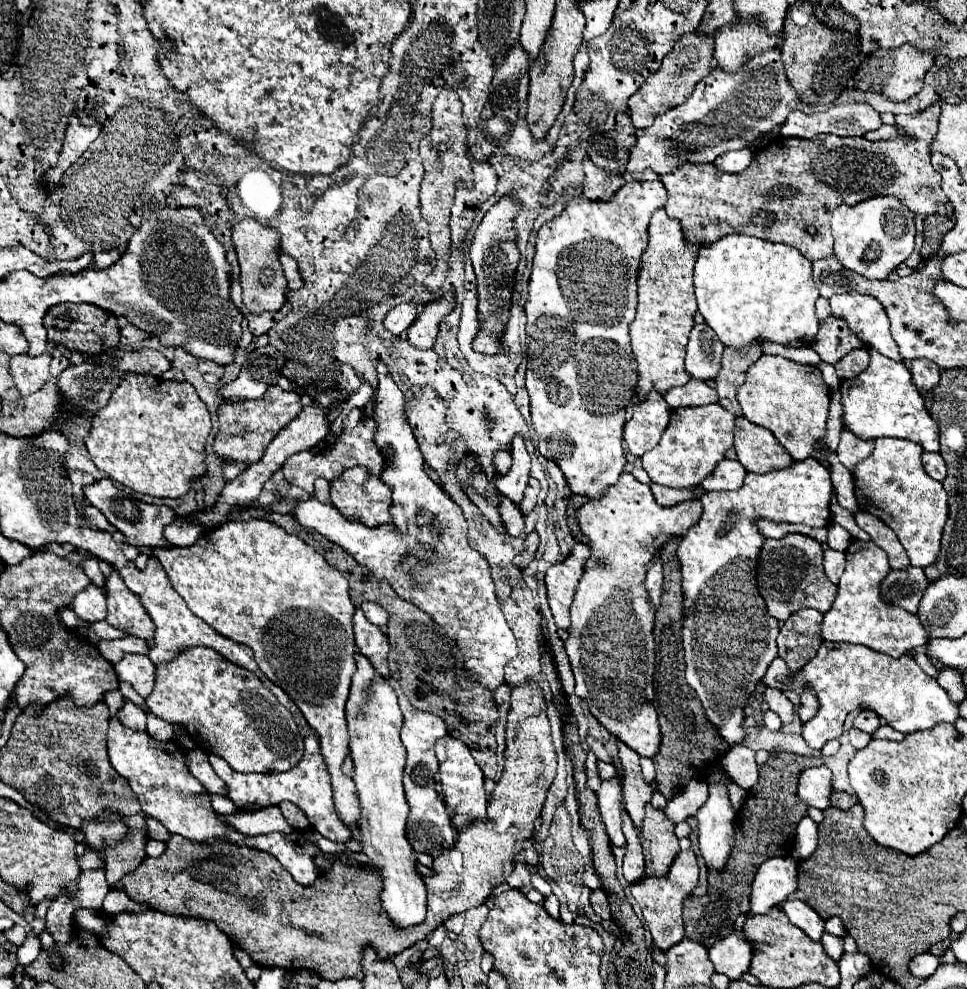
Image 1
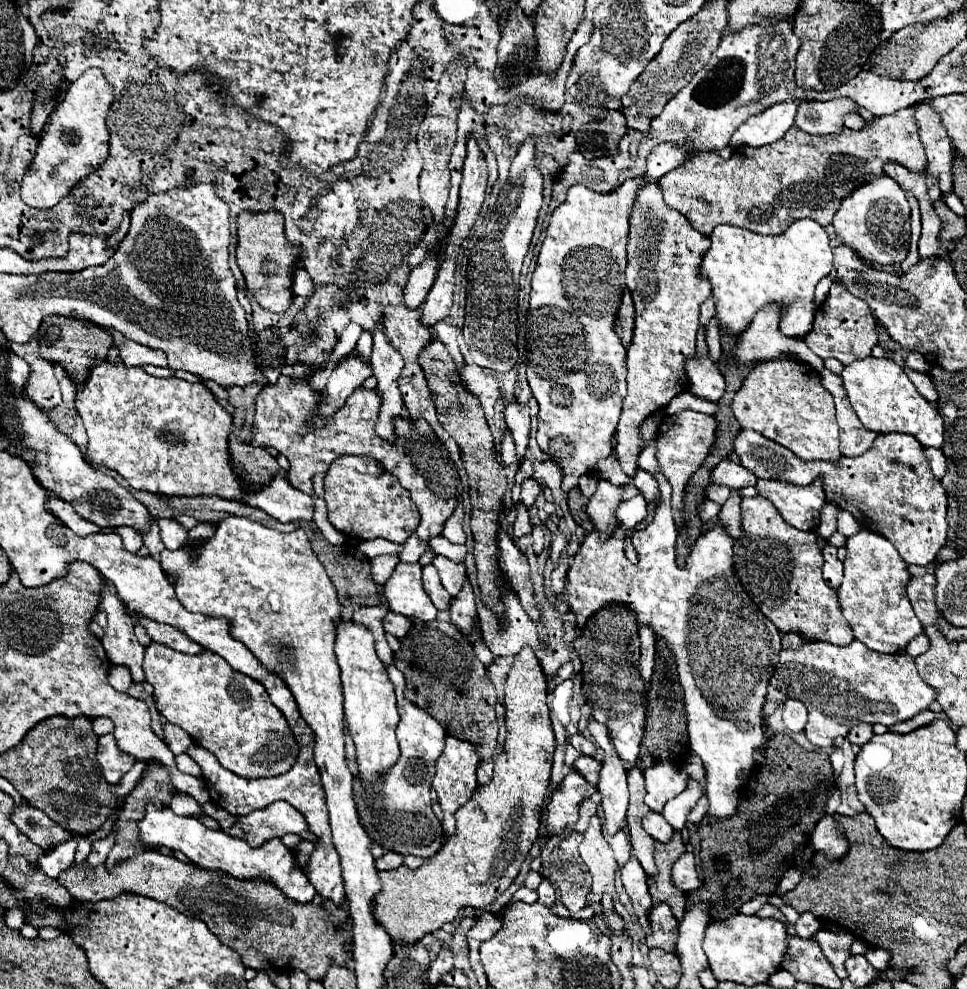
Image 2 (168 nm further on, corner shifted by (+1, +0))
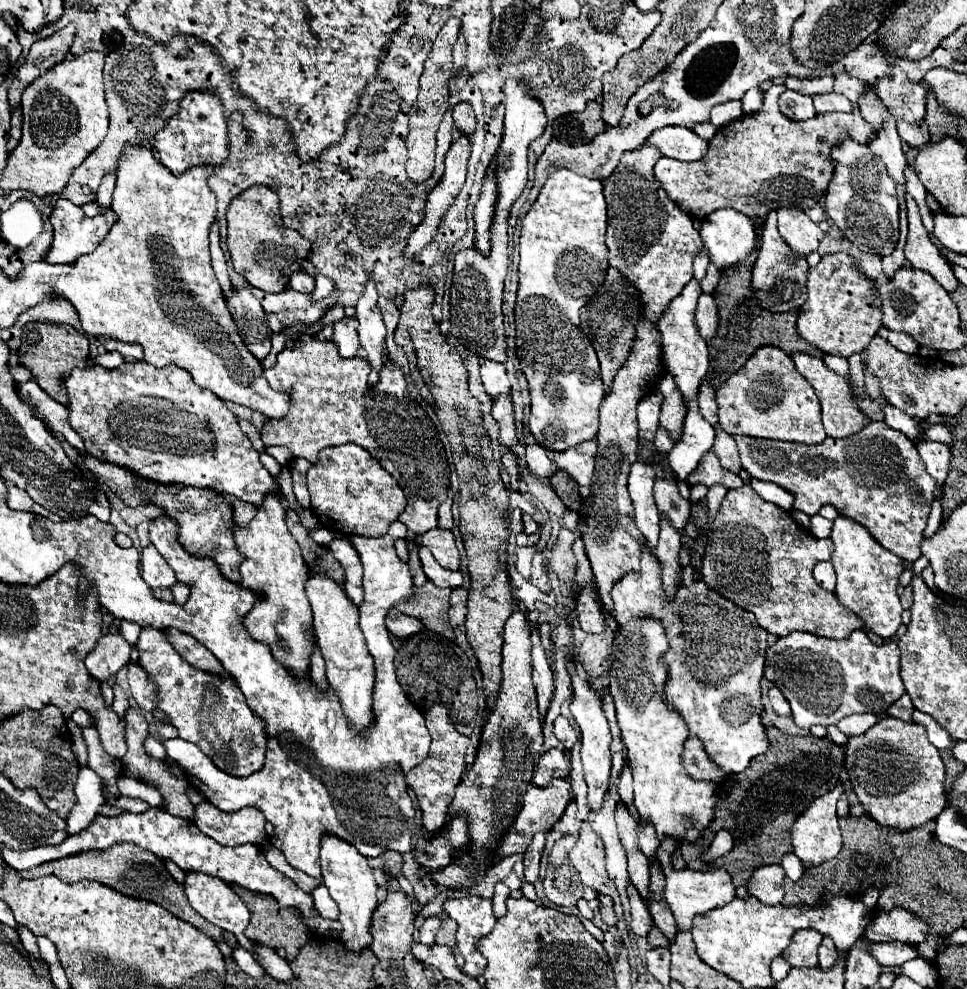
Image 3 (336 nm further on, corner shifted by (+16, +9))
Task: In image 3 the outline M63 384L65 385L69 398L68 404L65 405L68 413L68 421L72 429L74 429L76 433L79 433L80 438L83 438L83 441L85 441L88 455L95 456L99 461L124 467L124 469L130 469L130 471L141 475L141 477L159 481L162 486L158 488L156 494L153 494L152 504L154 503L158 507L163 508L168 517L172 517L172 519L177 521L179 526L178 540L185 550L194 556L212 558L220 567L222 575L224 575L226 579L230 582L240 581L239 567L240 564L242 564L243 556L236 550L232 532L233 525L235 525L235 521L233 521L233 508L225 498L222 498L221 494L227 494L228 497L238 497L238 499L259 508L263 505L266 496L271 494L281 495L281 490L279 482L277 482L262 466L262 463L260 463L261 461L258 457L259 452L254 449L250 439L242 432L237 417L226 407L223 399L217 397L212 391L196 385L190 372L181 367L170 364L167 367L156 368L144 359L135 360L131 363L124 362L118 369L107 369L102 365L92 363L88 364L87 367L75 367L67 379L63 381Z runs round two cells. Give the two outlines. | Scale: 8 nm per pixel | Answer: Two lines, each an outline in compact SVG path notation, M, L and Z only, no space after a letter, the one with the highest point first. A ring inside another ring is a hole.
M135 360L131 363L124 362L118 369L107 369L102 365L88 364L87 367L75 367L65 381L68 404L65 405L68 413L68 421L72 429L80 434L80 438L86 443L89 456L95 456L99 461L108 462L124 469L130 469L134 473L141 475L153 481L159 481L161 485L168 484L184 485L197 487L199 489L210 488L216 491L217 494L227 494L228 497L238 497L242 501L252 504L259 508L263 505L264 498L271 494L281 495L279 482L260 463L258 457L259 452L254 449L250 439L242 432L239 426L237 417L231 413L226 407L223 399L217 397L212 391L200 387L194 383L190 372L177 367L177 365L170 364L167 367L156 368L153 365L143 360Z
M168 484L158 488L153 494L152 504L163 508L168 517L176 520L179 526L178 540L190 554L209 557L220 567L222 575L230 582L240 581L239 567L243 556L236 550L233 536L233 508L221 494L210 488Z

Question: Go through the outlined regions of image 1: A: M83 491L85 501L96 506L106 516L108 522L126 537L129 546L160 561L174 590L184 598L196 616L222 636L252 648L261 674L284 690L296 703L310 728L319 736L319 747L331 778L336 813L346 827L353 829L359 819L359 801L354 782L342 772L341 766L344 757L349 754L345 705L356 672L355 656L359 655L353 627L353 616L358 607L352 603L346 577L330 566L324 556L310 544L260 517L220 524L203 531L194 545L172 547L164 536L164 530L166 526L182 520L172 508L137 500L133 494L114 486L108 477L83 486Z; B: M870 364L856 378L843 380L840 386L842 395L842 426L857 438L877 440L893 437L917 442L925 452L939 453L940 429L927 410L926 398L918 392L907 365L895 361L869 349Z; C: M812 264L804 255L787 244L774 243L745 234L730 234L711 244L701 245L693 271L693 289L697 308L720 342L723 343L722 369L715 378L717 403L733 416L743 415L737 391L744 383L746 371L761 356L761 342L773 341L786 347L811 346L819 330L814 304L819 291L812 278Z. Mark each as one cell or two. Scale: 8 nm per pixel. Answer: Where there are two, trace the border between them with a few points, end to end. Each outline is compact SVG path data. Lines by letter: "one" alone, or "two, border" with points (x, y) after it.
A: two, border (171, 547), (161, 548), (156, 546), (148, 548), (143, 545), (138, 548)
B: one
C: two, border (760, 343), (756, 341), (743, 351), (728, 346), (725, 347)

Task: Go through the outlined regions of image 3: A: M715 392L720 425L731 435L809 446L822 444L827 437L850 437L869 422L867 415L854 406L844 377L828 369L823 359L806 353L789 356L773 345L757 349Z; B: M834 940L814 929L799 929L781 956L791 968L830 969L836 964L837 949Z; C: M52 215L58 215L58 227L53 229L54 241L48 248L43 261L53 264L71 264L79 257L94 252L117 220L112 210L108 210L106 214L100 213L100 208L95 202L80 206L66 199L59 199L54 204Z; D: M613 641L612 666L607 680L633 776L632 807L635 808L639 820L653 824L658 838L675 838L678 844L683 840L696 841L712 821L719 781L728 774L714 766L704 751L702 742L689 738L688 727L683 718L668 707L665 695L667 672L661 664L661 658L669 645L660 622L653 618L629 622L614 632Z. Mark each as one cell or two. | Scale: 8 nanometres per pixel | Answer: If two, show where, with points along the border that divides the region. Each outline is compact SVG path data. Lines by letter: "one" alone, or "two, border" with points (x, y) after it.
A: two, border (791, 356), (795, 368), (813, 389), (818, 399), (820, 418), (827, 436)
B: two, border (823, 936), (816, 953), (816, 960), (819, 965)
C: one
D: two, border (688, 737), (682, 745), (679, 757), (683, 769), (694, 779), (712, 780), (717, 785)

